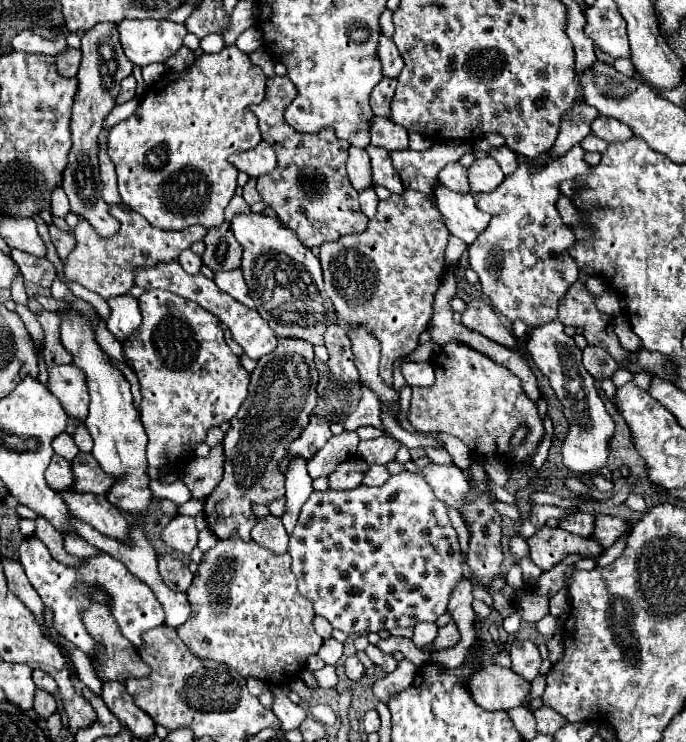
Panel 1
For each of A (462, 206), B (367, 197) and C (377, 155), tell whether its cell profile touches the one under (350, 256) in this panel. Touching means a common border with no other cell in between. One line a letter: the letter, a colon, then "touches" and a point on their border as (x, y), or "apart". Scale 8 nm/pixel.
A: touches (441, 218)
B: touches (376, 211)
C: touches (398, 194)

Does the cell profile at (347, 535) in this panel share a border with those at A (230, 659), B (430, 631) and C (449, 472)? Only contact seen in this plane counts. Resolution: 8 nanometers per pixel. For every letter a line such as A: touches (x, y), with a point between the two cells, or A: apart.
A: touches (297, 584)
B: touches (424, 622)
C: touches (429, 484)

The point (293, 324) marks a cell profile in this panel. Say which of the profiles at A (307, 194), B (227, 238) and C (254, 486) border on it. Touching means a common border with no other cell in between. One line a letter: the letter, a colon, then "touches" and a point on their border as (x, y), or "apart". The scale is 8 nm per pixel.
A: touches (292, 231)
B: touches (238, 243)
C: touches (297, 337)

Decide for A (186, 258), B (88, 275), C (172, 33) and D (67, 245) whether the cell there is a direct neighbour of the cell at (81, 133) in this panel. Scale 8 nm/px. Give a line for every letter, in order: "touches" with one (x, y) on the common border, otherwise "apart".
A: apart
B: touches (94, 229)
C: touches (121, 45)
D: apart

